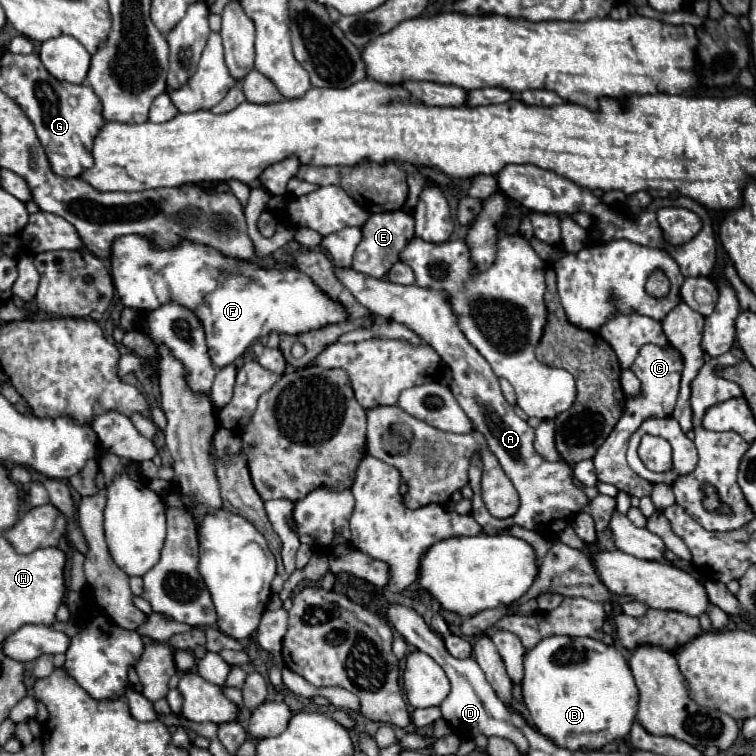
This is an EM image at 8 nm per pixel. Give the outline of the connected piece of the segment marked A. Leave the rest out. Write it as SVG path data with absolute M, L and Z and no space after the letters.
M333 266L335 276L349 288L349 292L355 296L355 300L369 308L371 314L381 316L385 320L399 322L407 328L411 328L423 342L427 342L441 358L443 362L451 368L451 392L457 402L461 402L463 412L473 420L473 430L481 432L487 438L487 446L497 456L501 468L513 482L515 490L521 496L521 508L517 510L515 516L499 520L489 514L489 510L483 504L481 498L481 488L471 486L475 496L473 496L473 510L471 516L483 526L487 534L497 534L503 528L509 528L513 524L519 524L527 530L535 530L543 536L557 536L565 526L573 522L573 518L587 506L587 496L573 486L571 476L573 470L565 462L547 462L539 454L535 454L533 448L533 428L525 420L521 420L513 406L505 400L499 388L499 378L495 372L489 368L489 362L469 344L465 334L461 332L457 324L457 314L453 312L449 304L449 294L433 288L421 288L417 284L411 286L401 286L393 284L389 280L365 276L353 268L337 268Z

